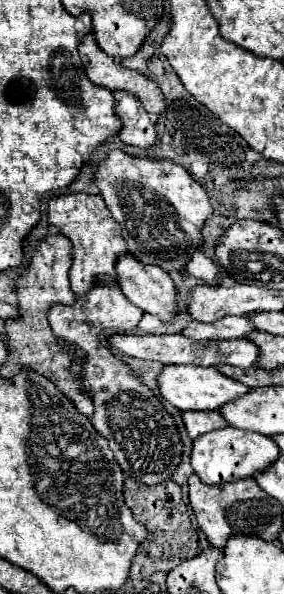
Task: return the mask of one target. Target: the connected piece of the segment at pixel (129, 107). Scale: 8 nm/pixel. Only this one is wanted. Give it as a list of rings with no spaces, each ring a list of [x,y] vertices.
[[[114,91],[116,99],[116,117],[122,121],[122,127],[118,131],[118,137],[128,143],[142,149],[148,149],[156,141],[156,123],[146,109],[142,109],[142,103],[126,93],[126,91]]]

